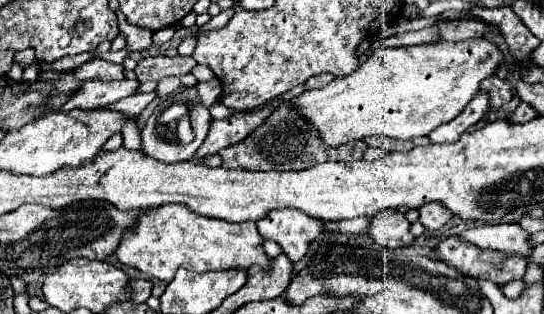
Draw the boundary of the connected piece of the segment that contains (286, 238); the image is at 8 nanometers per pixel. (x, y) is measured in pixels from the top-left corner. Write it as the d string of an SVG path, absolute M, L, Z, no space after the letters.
M273 210L257 222L259 234L275 240L285 254L297 262L305 256L309 244L321 234L323 222L299 214L299 210Z

